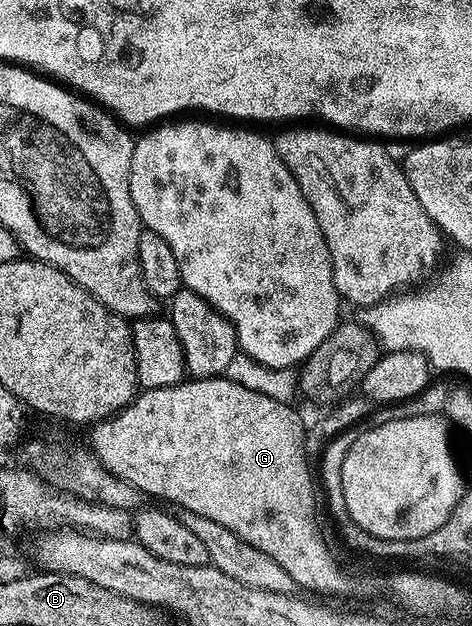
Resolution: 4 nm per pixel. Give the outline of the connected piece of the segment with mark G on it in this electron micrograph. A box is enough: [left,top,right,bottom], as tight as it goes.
[90,377,363,595]

